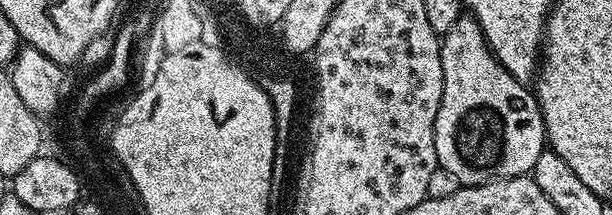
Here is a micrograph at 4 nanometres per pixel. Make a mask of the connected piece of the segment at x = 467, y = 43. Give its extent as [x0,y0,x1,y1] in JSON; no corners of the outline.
[434,16,546,187]

